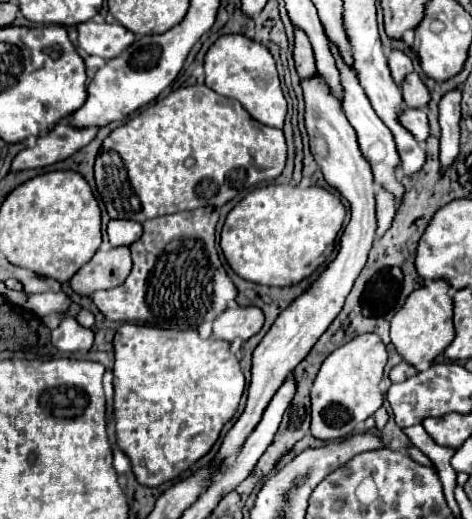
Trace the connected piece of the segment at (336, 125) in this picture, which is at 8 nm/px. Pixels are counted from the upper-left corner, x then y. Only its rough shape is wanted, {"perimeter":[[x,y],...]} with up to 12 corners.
{"perimeter":[[301,82],[311,154],[351,204],[337,258],[255,348],[241,452],[277,386],[341,312],[375,238],[373,174],[341,104]]}

